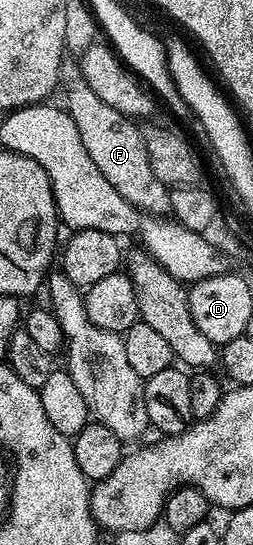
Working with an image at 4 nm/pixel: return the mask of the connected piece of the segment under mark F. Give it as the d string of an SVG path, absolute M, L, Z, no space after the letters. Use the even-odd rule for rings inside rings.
M66 57L61 60L60 82L63 91L65 87L63 106L75 121L79 137L83 137L83 149L87 149L91 161L95 161L95 169L99 169L99 173L103 173L103 177L111 181L111 186L119 193L119 197L126 199L132 207L138 207L140 211L150 215L168 216L170 188L155 177L142 128L130 116L119 113L119 109L111 109L111 105L105 104L91 90L76 58Z

